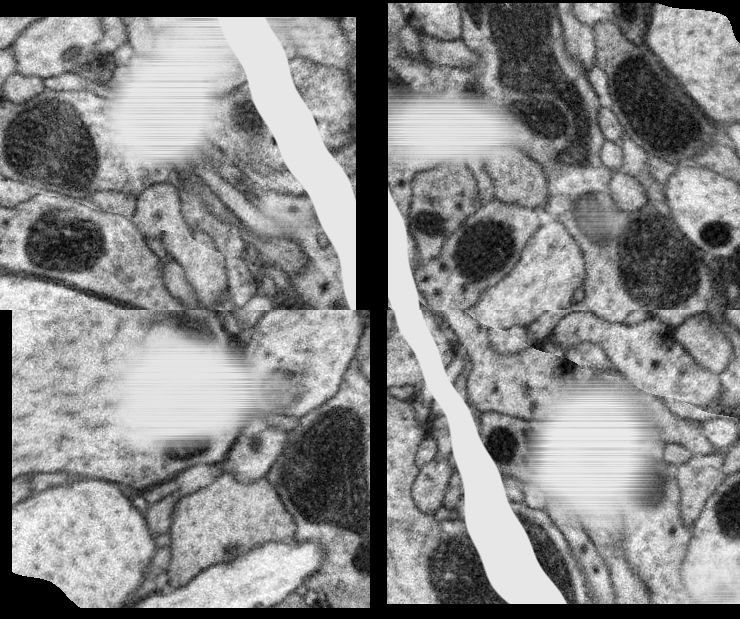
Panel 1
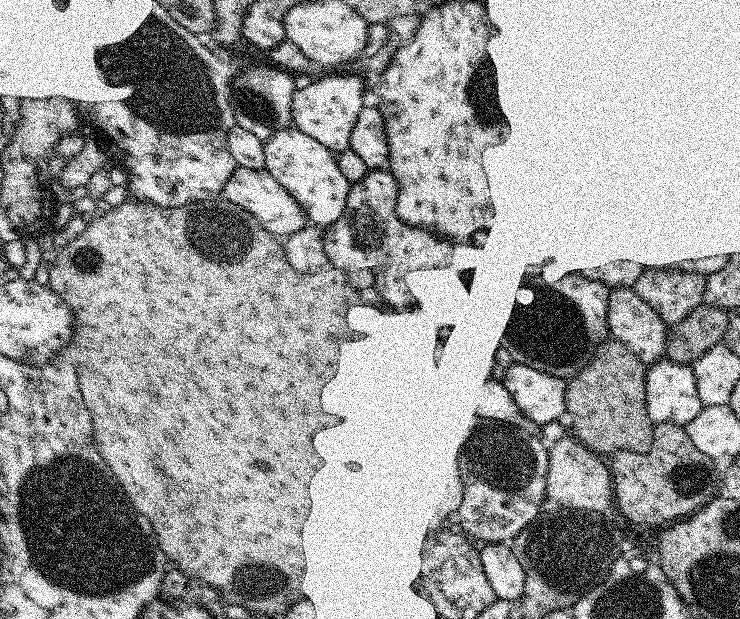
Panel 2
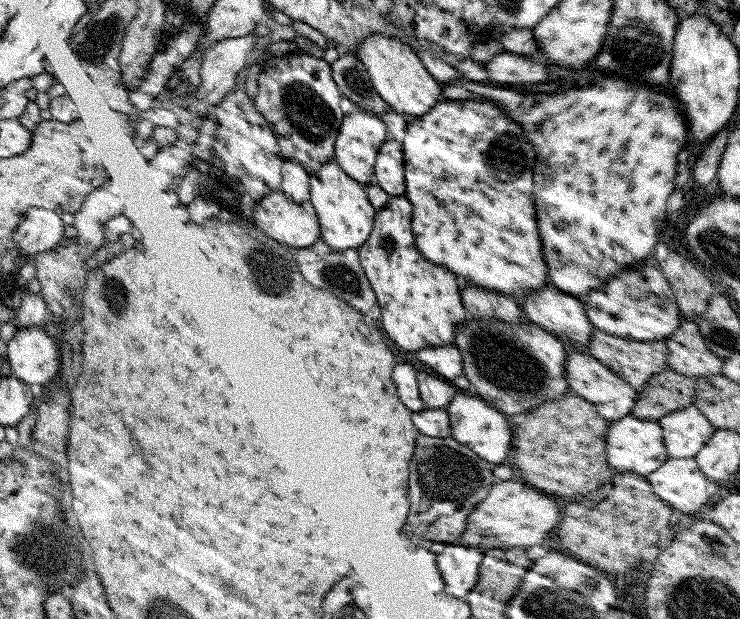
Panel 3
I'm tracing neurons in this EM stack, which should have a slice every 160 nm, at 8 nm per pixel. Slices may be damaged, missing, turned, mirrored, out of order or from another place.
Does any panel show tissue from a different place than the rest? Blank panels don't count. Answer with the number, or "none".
1

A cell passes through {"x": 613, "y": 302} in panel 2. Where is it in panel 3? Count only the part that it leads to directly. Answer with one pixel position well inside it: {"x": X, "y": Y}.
{"x": 593, "y": 381}

